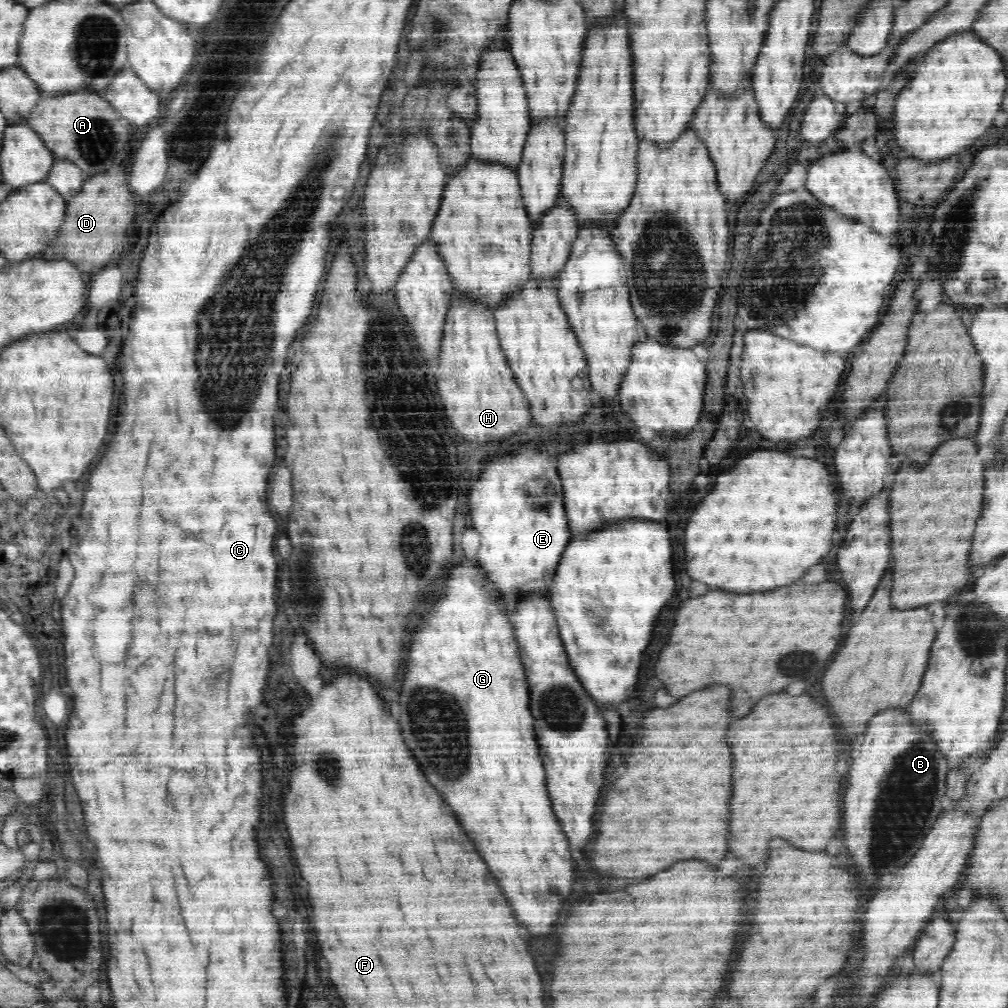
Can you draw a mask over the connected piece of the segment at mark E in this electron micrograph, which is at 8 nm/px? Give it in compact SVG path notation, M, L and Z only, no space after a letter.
M522 448L490 460L470 490L470 518L480 532L482 544L476 554L482 570L488 574L499 600L510 612L516 610L516 596L546 592L553 586L553 576L570 538L562 483L556 460L534 448Z

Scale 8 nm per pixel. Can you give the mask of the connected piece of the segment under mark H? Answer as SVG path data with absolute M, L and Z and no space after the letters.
M454 291L445 323L436 376L444 380L438 382L438 390L444 412L456 432L464 440L484 444L528 428L532 424L530 408L526 408L526 398L514 382L506 355L500 348L494 312L461 298Z

